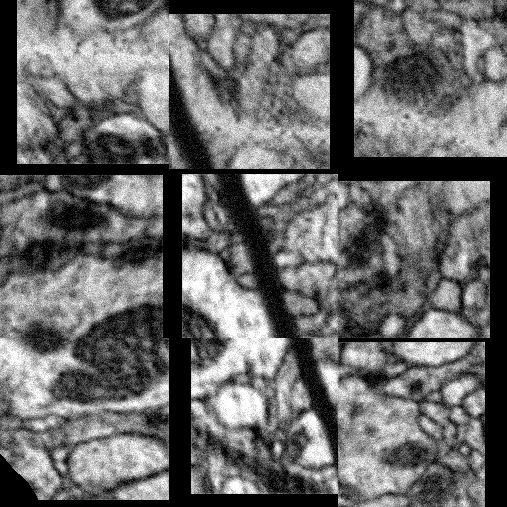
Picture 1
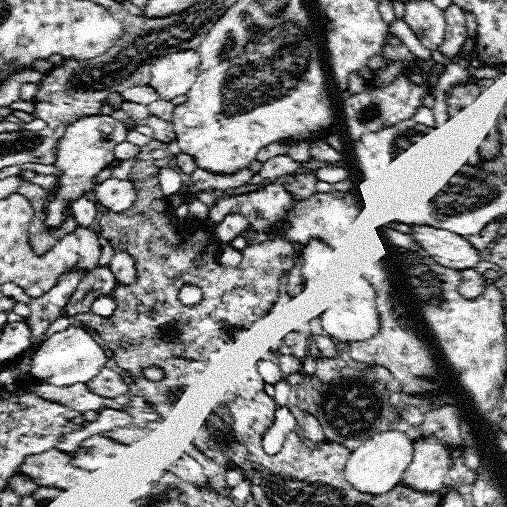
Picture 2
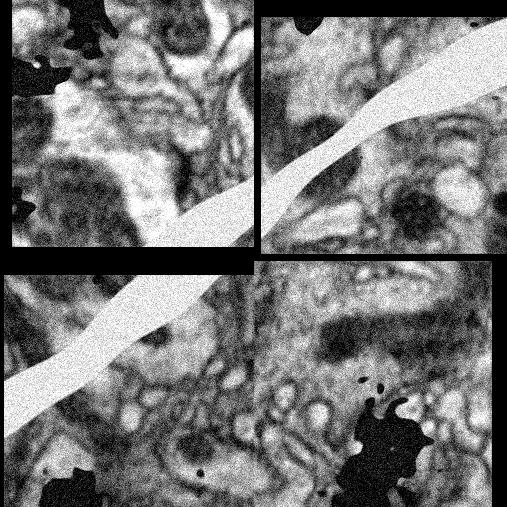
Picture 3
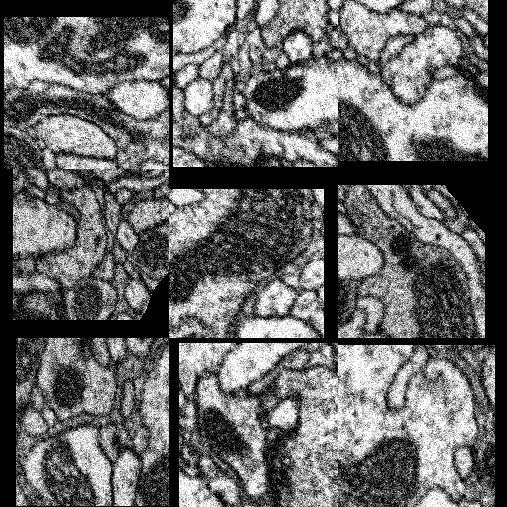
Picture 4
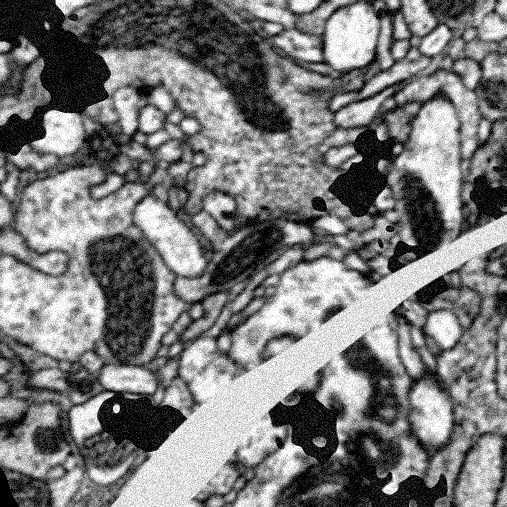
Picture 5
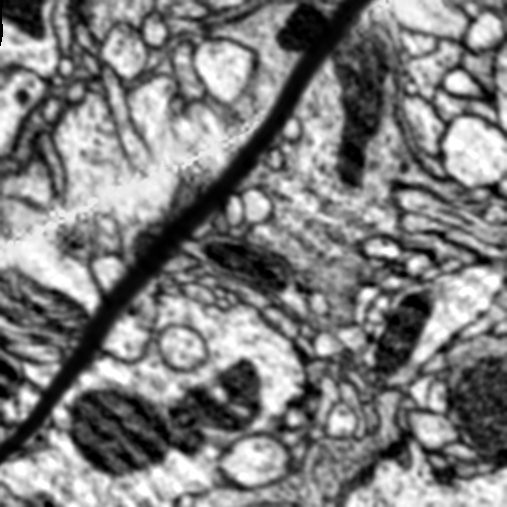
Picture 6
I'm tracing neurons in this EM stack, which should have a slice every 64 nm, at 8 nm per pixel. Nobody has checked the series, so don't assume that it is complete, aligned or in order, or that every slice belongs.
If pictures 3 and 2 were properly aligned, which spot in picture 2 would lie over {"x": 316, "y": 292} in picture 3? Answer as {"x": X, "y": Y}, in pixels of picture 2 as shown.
{"x": 224, "y": 308}

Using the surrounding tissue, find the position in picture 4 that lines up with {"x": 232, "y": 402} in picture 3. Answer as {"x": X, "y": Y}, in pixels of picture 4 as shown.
{"x": 276, "y": 31}

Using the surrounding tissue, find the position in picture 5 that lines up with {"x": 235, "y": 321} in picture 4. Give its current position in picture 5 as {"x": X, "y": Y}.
{"x": 324, "y": 76}

